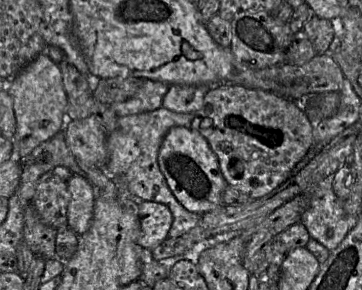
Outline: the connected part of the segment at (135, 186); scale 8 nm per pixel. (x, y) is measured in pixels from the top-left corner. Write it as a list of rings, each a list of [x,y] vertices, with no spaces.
[[[165,108],[136,115],[118,117],[117,128],[107,135],[108,159],[105,172],[116,184],[120,198],[149,200],[166,205],[172,214],[169,238],[176,238],[194,228],[201,215],[186,210],[169,189],[158,165],[158,153],[167,132],[173,127],[189,128],[194,115]]]

